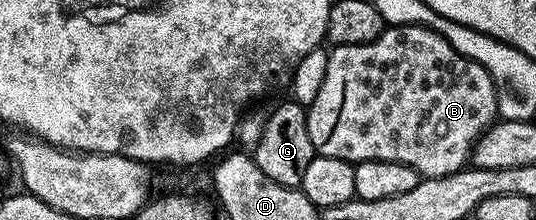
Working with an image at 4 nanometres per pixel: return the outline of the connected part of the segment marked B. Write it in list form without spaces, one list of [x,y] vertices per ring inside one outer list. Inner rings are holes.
[[[388,26],[378,36],[378,40],[370,40],[370,44],[350,44],[349,46],[332,46],[328,50],[326,76],[322,79],[322,88],[318,88],[318,96],[307,106],[306,132],[310,134],[310,144],[314,144],[317,154],[334,156],[338,160],[346,160],[353,164],[361,162],[397,162],[409,166],[421,178],[437,178],[450,176],[454,172],[465,169],[469,165],[472,148],[476,145],[484,131],[497,121],[496,85],[490,80],[490,72],[482,68],[474,60],[462,56],[437,30],[428,26]]]

